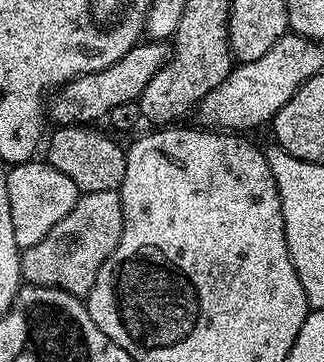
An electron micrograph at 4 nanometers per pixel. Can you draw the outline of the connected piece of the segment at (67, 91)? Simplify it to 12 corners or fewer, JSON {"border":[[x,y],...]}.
{"border":[[139,42],[70,80],[49,106],[61,126],[91,124],[140,99],[171,54]]}

